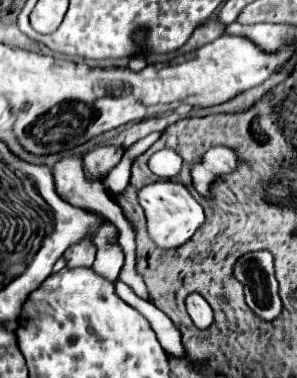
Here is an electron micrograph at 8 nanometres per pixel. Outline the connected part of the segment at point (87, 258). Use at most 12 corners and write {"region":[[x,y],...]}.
{"region":[[93,236],[71,244],[65,252],[69,268],[91,266],[97,246]]}

